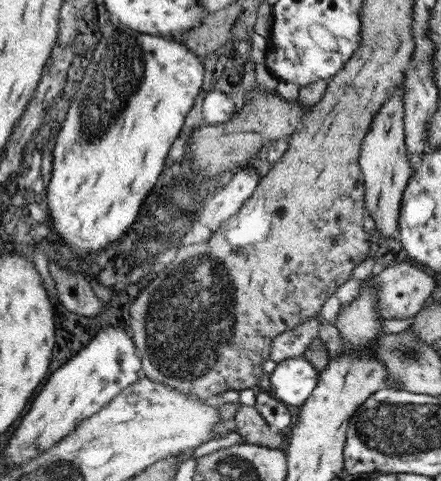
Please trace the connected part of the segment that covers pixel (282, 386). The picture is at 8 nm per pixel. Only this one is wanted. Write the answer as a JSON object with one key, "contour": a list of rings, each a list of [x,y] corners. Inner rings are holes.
{"contour":[[[301,354],[276,363],[262,384],[274,399],[284,405],[301,406],[315,388],[317,379],[318,372]]]}

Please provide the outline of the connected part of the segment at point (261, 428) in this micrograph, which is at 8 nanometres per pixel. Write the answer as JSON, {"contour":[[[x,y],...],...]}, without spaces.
{"contour":[[[240,402],[232,422],[232,430],[245,443],[263,445],[264,447],[281,449],[285,436],[271,429],[255,410],[255,407]]]}

